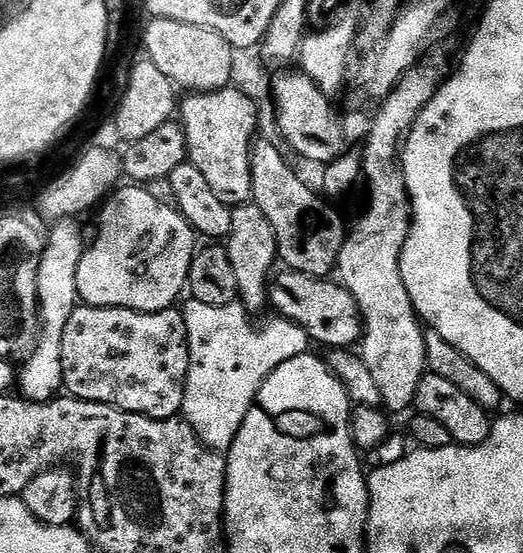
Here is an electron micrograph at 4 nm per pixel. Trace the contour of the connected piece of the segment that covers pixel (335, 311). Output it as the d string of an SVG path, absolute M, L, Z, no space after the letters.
M282 269L269 281L268 303L278 310L275 312L281 318L300 325L315 344L323 343L326 349L350 349L363 336L362 318L352 293L338 281L330 282L329 278L317 279L299 271Z

